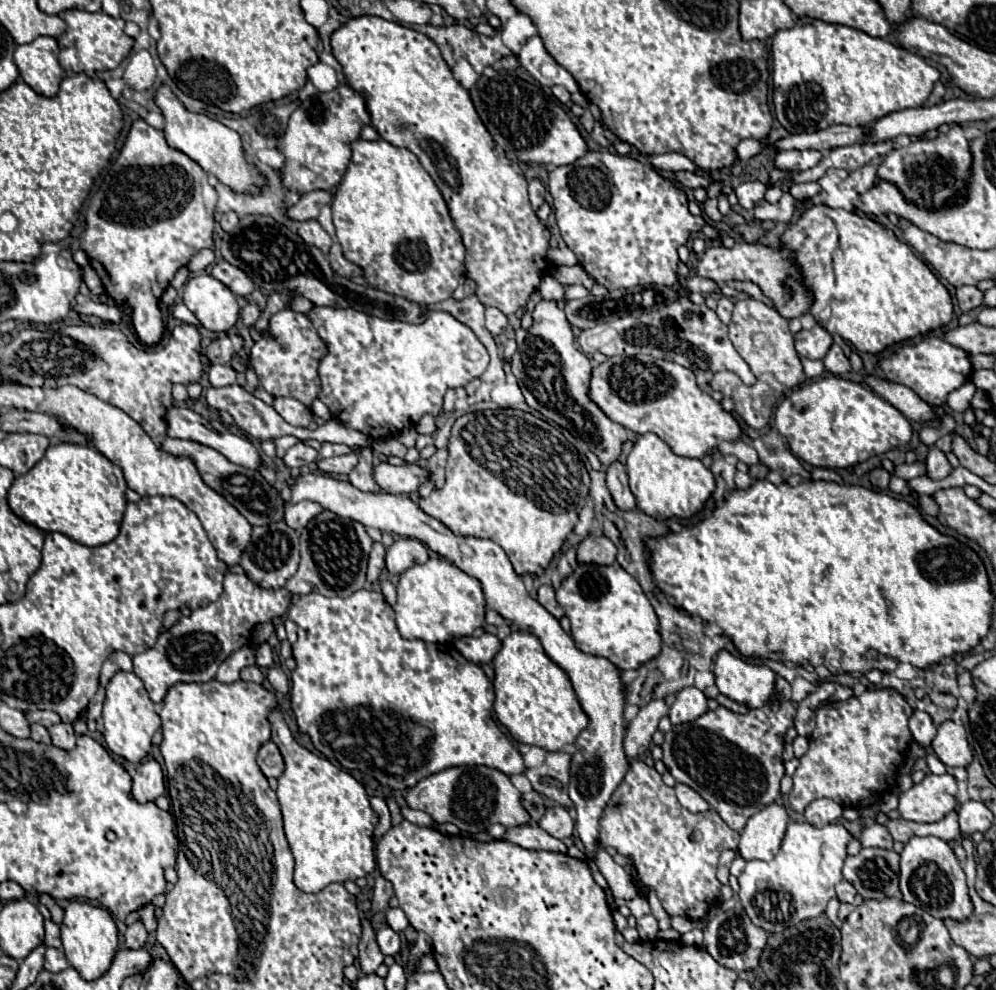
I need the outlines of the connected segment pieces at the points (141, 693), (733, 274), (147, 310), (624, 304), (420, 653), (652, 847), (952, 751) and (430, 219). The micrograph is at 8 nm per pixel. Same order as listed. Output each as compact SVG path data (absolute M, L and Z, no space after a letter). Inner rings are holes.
M119 671L107 685L107 697L103 703L103 737L107 747L127 759L129 763L141 763L151 751L151 739L161 727L161 717L155 711L155 703L149 699L143 681L135 673Z
M735 243L735 247L725 249L725 247L709 247L705 249L699 265L697 265L697 275L713 279L715 283L727 283L733 279L747 279L759 285L763 295L767 295L773 301L775 311L785 317L801 317L809 313L809 307L813 305L813 295L809 287L805 285L801 267L797 263L795 251L787 247L767 247L763 243Z
M143 119L131 123L119 157L115 163L111 163L99 191L89 201L89 207L85 211L87 227L81 233L79 243L87 253L91 267L97 271L105 293L131 309L131 321L141 343L157 345L161 341L161 335L165 331L163 315L159 309L163 291L169 287L175 273L185 267L197 251L213 247L215 203L217 193L209 185L207 173L201 171L193 159L181 151L171 149L165 141L163 131L147 125ZM99 263L105 273L99 273Z
M643 287L617 289L607 293L605 299L597 299L597 301L595 295L587 295L585 299L569 301L565 305L565 315L569 323L577 329L589 329L595 327L597 323L613 321L625 315L641 315L645 311L641 303L643 291L645 291Z
M361 589L361 591L355 591L353 595L349 595L345 599L309 593L309 595L303 595L303 597L293 601L287 617L299 625L299 631L297 631L299 639L293 645L293 657L297 661L297 669L291 673L293 711L295 711L299 729L311 737L313 745L325 757L339 761L345 769L359 769L361 773L373 775L381 785L389 785L391 789L399 789L399 791L411 789L415 783L419 783L421 779L425 779L437 771L443 771L449 767L459 767L459 765L487 765L487 767L503 771L505 775L517 775L517 773L525 771L525 763L523 763L521 753L515 749L513 743L509 743L509 739L501 733L501 729L497 727L497 723L491 717L495 691L493 691L493 683L485 677L483 669L475 663L469 663L451 645L439 645L439 649L433 645L433 661L431 661L431 645L427 645L425 641L407 641L399 635L399 631L395 627L395 613L385 603L381 591Z
M633 761L601 817L599 841L631 859L635 883L641 889L653 889L669 915L699 921L721 891L717 879L719 855L725 849L737 849L739 833L715 809L705 813L685 811L677 803L675 789L667 787L655 769L643 761Z
M945 721L939 725L937 735L931 741L931 747L947 767L967 767L973 759L965 727L953 721Z
M357 139L351 143L351 149L353 155L347 173L337 185L331 203L333 225L343 247L343 255L365 269L365 277L375 289L401 295L419 305L431 305L449 299L457 289L459 279L465 275L465 247L431 175L421 167L417 155L413 155L409 149L395 147L385 139Z

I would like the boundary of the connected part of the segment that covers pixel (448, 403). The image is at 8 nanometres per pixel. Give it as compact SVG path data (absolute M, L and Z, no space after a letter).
M462 388L449 389L444 395L443 399L443 413L451 413L455 407L455 397L457 395L465 395Z

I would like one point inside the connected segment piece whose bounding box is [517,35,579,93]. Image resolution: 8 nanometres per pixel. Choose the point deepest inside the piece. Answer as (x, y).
(534, 58)

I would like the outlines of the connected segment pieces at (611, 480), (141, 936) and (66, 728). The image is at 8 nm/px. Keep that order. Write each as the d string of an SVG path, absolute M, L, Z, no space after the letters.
M621 461L611 463L607 469L607 487L617 503L619 509L633 509L635 507L635 497L629 489L629 479L627 479L627 471L625 465Z
M133 923L131 927L127 927L125 931L125 941L123 941L123 947L125 949L143 949L147 941L147 931L143 927L143 923Z
M69 723L51 725L49 735L51 735L51 741L53 741L55 747L65 749L65 751L75 749L75 733L73 733L73 727Z

